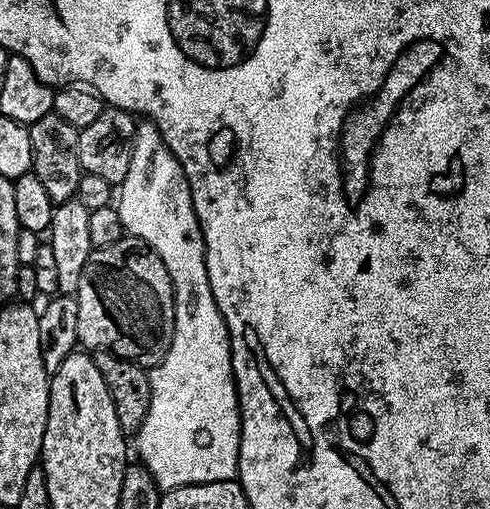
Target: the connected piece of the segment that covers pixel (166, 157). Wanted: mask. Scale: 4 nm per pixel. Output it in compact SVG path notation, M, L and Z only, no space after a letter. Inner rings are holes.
M143 118L135 125L135 141L133 142L133 154L129 158L129 174L125 174L123 183L117 188L117 207L121 214L124 233L128 236L138 236L154 250L161 262L165 262L165 270L169 270L169 278L173 286L173 298L175 299L175 329L171 339L171 349L169 354L165 354L163 361L150 369L151 397L149 398L149 414L145 414L145 422L140 426L137 435L134 437L135 444L139 447L138 459L153 474L153 478L159 484L160 489L170 490L189 486L190 484L208 484L209 482L221 482L222 480L236 479L239 471L239 395L235 389L235 375L231 369L231 343L227 327L223 321L221 310L217 310L217 302L213 298L213 290L209 286L209 270L205 270L205 246L203 245L203 235L201 226L197 222L197 214L193 210L193 198L189 190L187 175L183 172L183 167L173 158L169 146L165 146L165 138L157 130L157 126L150 120Z

